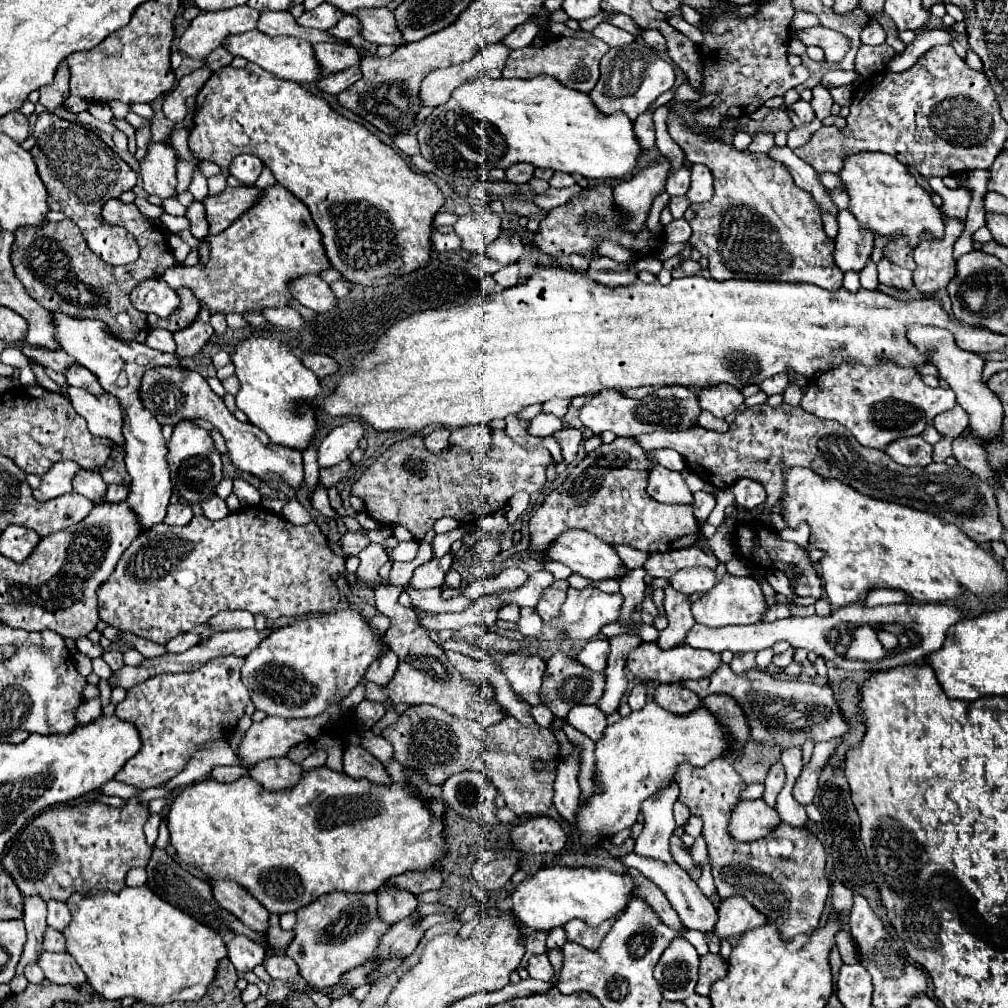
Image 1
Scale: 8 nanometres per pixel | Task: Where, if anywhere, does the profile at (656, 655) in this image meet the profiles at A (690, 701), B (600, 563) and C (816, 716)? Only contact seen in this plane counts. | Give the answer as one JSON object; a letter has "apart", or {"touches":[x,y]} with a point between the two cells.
{"A":{"touches":[670,683]},"B":"apart","C":{"touches":[703,676]}}

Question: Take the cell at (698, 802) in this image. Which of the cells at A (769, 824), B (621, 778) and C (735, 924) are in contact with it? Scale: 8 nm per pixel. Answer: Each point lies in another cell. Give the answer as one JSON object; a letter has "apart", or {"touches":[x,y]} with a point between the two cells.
{"A":{"touches":[744,841]},"B":{"touches":[697,766]},"C":{"touches":[748,902]}}

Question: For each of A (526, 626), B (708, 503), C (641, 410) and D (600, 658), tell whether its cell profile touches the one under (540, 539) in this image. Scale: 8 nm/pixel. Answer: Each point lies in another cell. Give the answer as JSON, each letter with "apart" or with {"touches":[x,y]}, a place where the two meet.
{"A":"apart","B":{"touches":[694,517]},"C":{"touches":[626,437]},"D":"apart"}

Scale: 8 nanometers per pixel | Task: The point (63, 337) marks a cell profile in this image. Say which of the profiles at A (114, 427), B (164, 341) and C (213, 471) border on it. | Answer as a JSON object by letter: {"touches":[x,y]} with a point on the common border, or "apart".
{"A":{"touches":[122,414]},"B":{"touches":[156,349]},"C":{"touches":[169,469]}}

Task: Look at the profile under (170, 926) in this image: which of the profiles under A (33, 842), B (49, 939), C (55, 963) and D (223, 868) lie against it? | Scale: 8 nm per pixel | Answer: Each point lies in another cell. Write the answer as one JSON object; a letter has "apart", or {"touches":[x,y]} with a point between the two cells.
{"A":{"touches":[95,889]},"B":{"touches":[63,941]},"C":{"touches":[77,964]},"D":"apart"}

